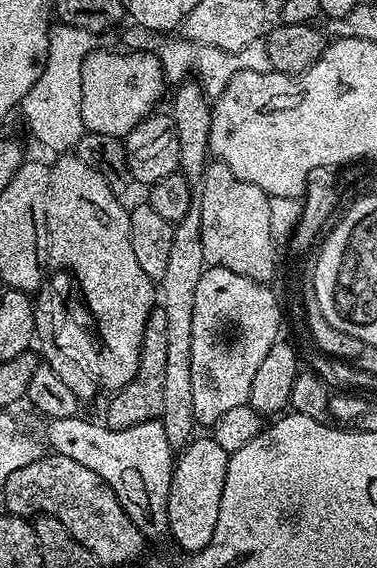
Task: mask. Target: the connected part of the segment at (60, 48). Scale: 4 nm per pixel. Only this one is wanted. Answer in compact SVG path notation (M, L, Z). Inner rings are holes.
M70 22L51 25L48 32L47 60L44 62L43 70L39 74L38 80L34 82L34 87L30 88L23 100L26 108L24 114L31 134L46 148L56 150L55 152L71 151L77 144L81 136L86 132L84 122L81 120L81 88L79 80L81 78L81 64L90 53L97 49L98 38L95 31L89 27L82 27Z

